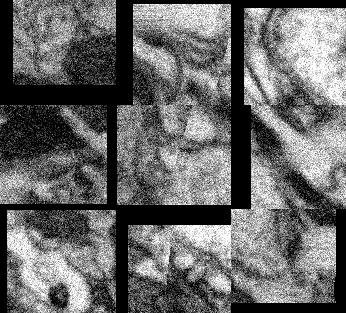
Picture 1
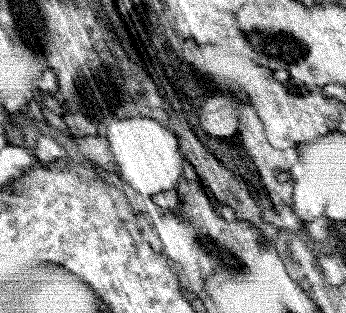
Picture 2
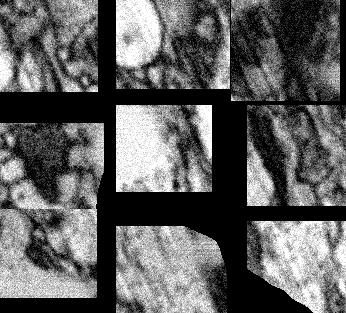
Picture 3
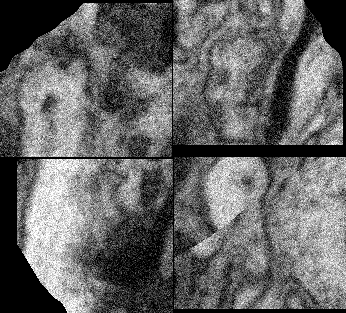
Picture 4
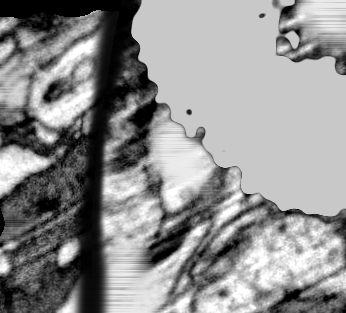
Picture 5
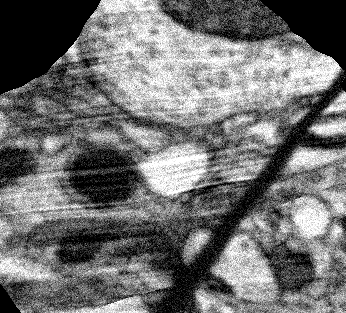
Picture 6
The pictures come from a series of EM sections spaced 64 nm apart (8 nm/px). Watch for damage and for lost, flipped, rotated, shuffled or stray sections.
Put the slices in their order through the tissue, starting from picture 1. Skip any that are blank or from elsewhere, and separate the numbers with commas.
1, 5, 4, 3, 2, 6

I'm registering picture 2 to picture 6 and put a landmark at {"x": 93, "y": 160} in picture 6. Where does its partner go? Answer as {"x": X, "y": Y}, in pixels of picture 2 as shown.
{"x": 82, "y": 102}

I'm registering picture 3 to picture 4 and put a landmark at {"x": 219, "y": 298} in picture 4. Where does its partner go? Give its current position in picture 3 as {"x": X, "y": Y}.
{"x": 53, "y": 62}

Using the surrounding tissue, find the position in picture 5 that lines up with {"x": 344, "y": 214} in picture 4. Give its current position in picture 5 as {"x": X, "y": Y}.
{"x": 276, "y": 285}

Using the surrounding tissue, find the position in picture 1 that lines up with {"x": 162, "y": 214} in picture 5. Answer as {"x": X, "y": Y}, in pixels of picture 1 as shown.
{"x": 221, "y": 143}

